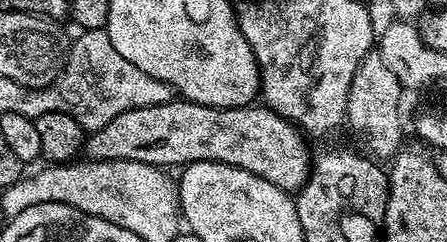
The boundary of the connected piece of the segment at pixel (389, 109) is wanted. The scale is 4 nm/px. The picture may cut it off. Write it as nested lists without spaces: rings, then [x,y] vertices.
[[[377,52],[367,54],[352,78],[345,121],[356,133],[362,134],[367,148],[371,150],[369,153],[375,159],[393,159],[403,149],[402,94],[404,95],[404,88],[400,80],[396,80],[396,72],[392,72],[392,68],[384,64],[382,55]]]

